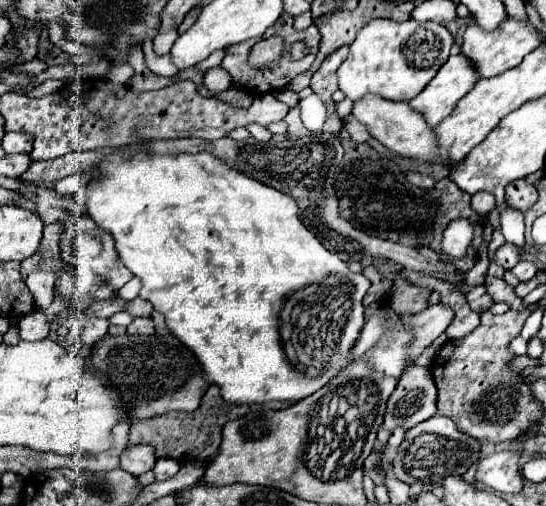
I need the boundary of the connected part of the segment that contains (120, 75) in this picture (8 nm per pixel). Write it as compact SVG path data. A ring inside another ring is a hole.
M122 64L122 66L112 66L112 68L110 68L110 72L108 72L108 80L126 84L126 82L128 82L128 80L132 78L132 74L134 74L134 70L132 70L132 66L130 66L130 64Z

